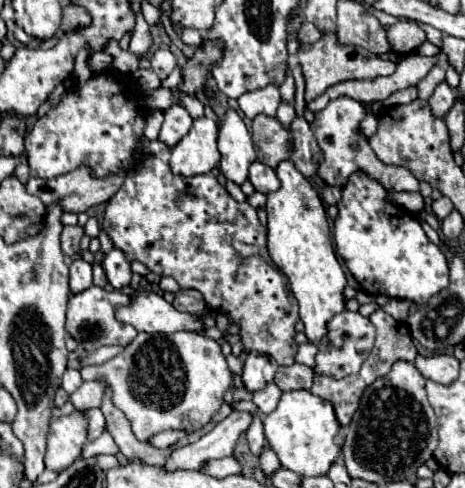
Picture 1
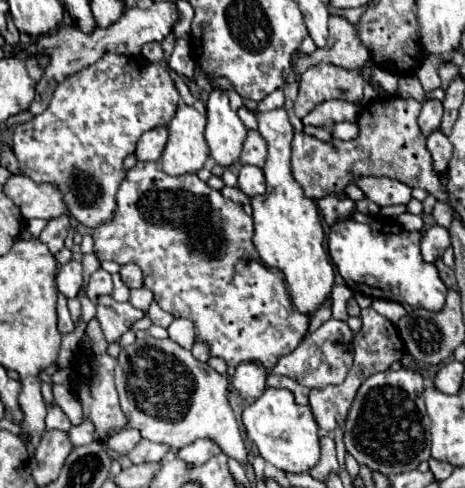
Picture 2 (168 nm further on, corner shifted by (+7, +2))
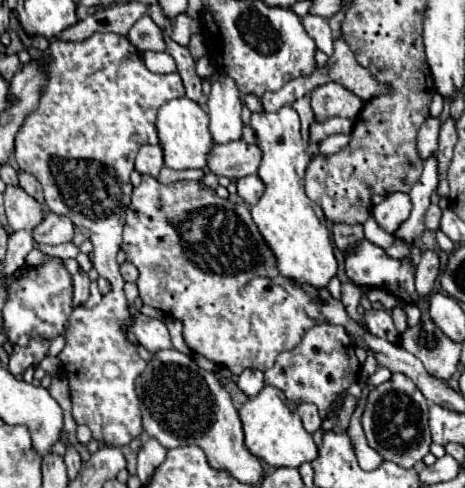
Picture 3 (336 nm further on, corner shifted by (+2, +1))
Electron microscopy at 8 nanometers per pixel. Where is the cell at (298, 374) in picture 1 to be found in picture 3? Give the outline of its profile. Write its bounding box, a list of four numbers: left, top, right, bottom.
[296,401,322,433]

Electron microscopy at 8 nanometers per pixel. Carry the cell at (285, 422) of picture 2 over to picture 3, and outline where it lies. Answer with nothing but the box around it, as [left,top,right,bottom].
[240,385,318,467]

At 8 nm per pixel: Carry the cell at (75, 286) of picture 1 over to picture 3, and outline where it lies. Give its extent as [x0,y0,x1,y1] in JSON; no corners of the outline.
[72,271,90,305]

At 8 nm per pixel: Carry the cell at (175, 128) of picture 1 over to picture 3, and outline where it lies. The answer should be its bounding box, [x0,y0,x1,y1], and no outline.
[136,145,164,177]

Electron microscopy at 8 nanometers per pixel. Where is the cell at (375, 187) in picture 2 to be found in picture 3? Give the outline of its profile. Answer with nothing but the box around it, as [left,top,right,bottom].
[372,193,412,233]

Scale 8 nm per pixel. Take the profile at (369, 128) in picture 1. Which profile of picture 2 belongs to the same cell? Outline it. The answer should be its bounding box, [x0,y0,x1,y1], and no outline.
[331,122,359,140]

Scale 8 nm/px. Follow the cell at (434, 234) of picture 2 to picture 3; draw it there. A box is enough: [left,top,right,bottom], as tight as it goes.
[416,249,440,297]

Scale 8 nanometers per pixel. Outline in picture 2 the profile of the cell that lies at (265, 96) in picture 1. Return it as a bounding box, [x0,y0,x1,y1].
[237,106,257,130]

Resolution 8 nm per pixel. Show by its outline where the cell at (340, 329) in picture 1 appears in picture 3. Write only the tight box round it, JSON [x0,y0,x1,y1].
[266,323,360,417]

